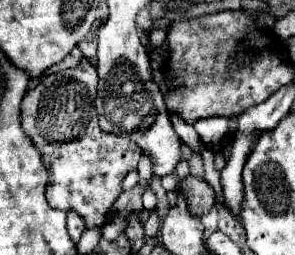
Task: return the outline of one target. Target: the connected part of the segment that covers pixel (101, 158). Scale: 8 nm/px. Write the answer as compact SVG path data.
M81 59L81 63L73 69L67 69L67 77L49 75L37 83L37 87L29 89L23 99L23 129L29 131L33 145L41 151L41 159L49 171L47 185L47 201L49 205L69 211L75 209L87 223L87 227L97 227L105 223L105 213L111 209L115 199L121 193L121 181L129 171L137 167L141 149L137 143L129 139L119 139L113 133L101 131L97 125L95 101L97 97L97 69L89 63L89 59Z

